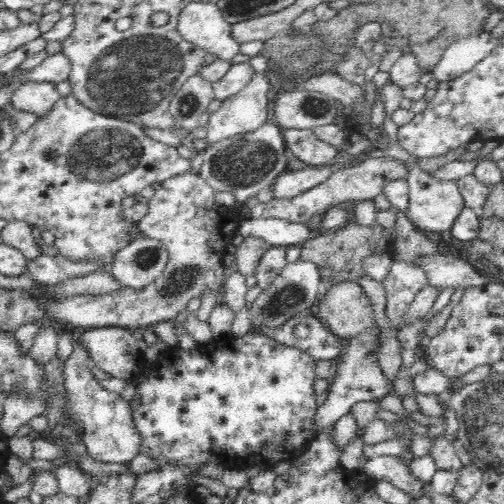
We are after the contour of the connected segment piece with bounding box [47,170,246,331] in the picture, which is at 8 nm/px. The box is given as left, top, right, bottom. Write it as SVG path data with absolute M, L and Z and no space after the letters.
M192 171L181 172L171 176L155 186L155 193L148 201L148 212L138 221L143 237L156 238L162 242L164 249L168 251L168 264L164 272L156 280L142 288L133 290L120 288L110 294L84 294L80 297L70 298L64 301L52 303L49 301L49 310L59 327L69 326L72 329L89 329L93 327L122 327L129 330L146 330L148 326L176 320L178 314L187 309L188 302L192 298L201 298L203 295L214 295L225 286L224 257L228 254L229 245L233 244L238 235L240 226L246 221L246 216L238 210L230 210L230 207L220 206L216 202L216 191L199 175Z

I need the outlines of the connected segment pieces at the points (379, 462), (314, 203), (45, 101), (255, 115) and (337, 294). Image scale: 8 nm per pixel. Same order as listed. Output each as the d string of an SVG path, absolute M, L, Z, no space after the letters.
M376 455L373 457L362 456L360 469L368 476L379 480L386 480L390 484L406 491L412 498L420 498L426 495L424 482L414 478L410 467L399 457L388 455Z
M368 158L358 162L357 166L339 170L329 176L326 182L310 188L310 190L301 192L290 198L276 198L268 202L259 202L248 210L248 219L254 218L281 218L288 221L303 223L308 226L314 216L324 214L330 207L348 200L356 199L374 199L381 193L381 188L395 178L405 178L408 174L406 162L392 158Z
M24 81L12 94L13 108L30 112L36 118L44 118L56 102L62 98L56 90L56 83L46 81Z
M265 71L255 73L240 92L225 98L220 108L209 116L205 127L207 142L215 143L264 126L268 121L268 87Z
M338 282L325 291L313 312L335 335L349 339L377 326L371 299L358 282Z

